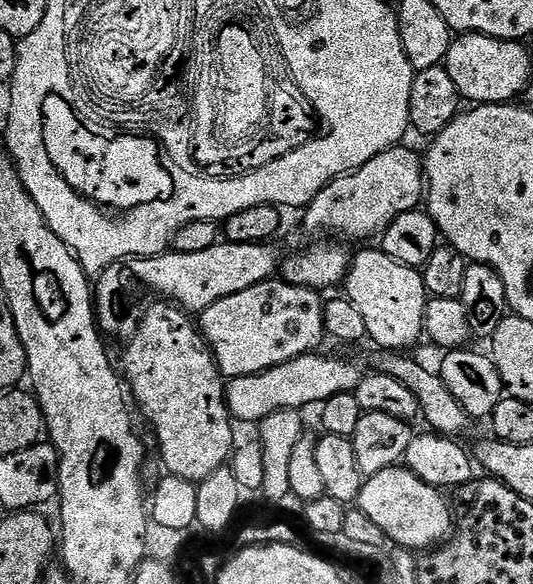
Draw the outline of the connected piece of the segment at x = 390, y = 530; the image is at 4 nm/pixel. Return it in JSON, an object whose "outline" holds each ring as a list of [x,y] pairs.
{"outline":[[[400,464],[366,477],[355,504],[375,526],[383,530],[390,543],[423,552],[448,541],[454,533],[455,516],[443,496],[440,489],[423,482],[413,471]]]}

